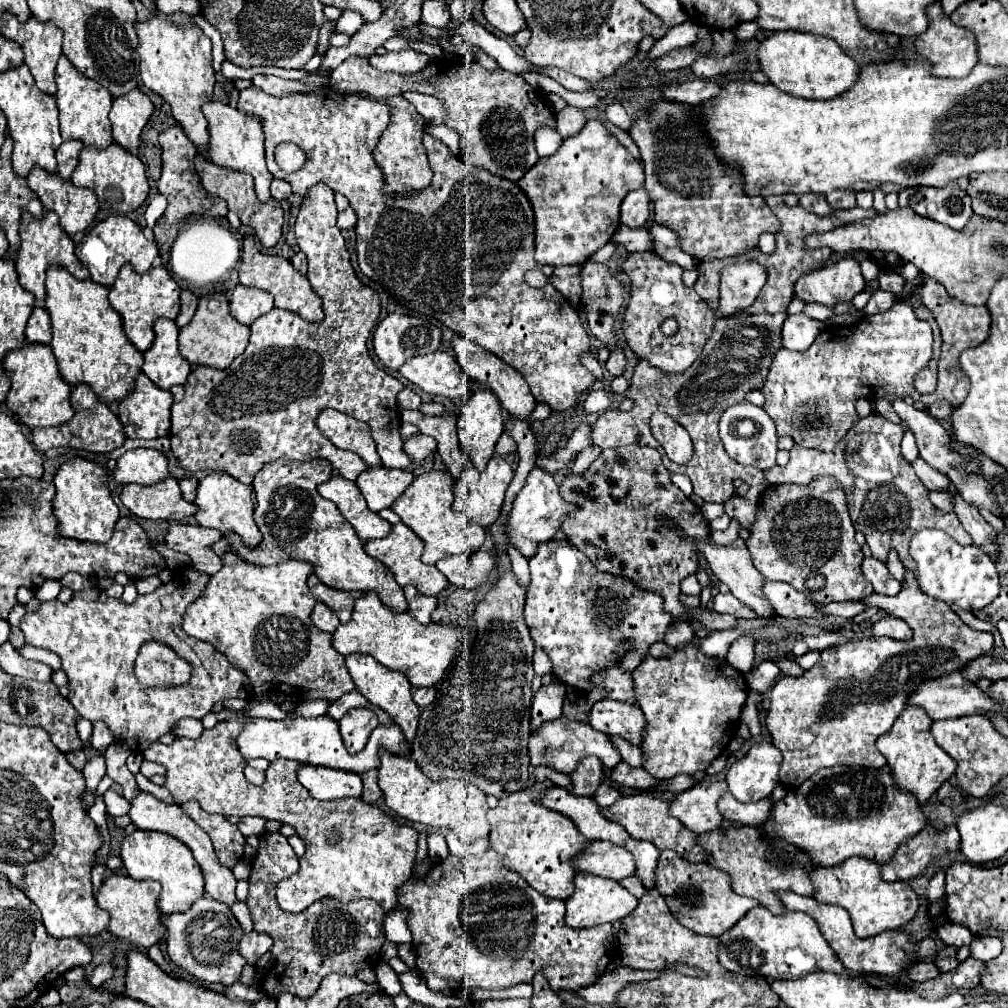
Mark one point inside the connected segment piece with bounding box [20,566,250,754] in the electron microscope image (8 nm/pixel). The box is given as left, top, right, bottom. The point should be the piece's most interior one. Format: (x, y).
(97, 637)

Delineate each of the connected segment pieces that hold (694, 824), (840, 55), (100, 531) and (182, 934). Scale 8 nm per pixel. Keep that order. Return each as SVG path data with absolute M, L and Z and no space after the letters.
M706 778L696 786L680 792L670 804L670 814L698 834L712 832L726 822L718 812L718 800L726 792L728 784L724 780Z
M774 32L758 48L758 58L762 72L780 90L812 100L830 100L856 86L860 66L854 58L840 50L838 42L824 36L814 36L806 32Z
M70 458L66 460L56 476L56 498L54 498L54 514L60 522L60 534L76 540L88 540L88 542L108 542L114 532L114 524L120 518L118 506L112 500L110 488L108 488L108 472L104 466L90 462L86 458Z
M200 898L188 912L168 914L162 918L164 926L168 928L168 956L174 964L190 972L194 978L210 982L210 984L234 984L242 968L246 966L244 958L238 954L242 928L228 906L216 902L214 898Z

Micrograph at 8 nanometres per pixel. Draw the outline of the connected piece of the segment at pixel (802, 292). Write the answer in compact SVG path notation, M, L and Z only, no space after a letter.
M840 258L834 264L816 268L796 282L796 296L804 302L820 302L834 306L838 302L852 300L858 292L862 292L866 280L860 274L858 260Z

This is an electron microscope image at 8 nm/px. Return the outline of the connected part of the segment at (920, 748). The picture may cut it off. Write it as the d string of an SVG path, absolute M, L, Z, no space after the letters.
M906 706L892 724L892 728L876 740L876 748L886 756L896 784L902 790L912 792L920 800L920 804L924 804L956 770L956 760L950 758L950 754L946 754L936 744L930 726L932 718L928 718L928 714L922 708Z

